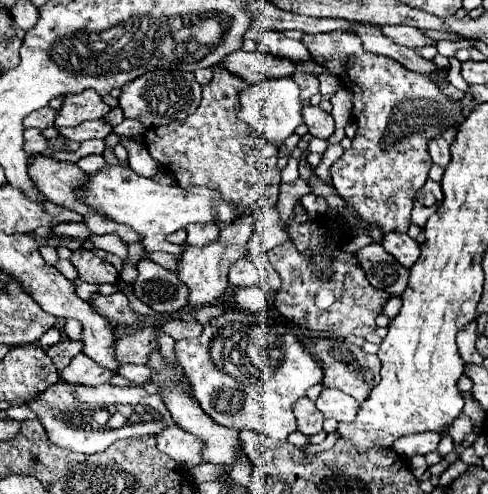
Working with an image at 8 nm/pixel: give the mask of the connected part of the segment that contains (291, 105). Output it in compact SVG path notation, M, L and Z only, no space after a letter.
M275 78L253 84L239 94L239 100L241 100L241 110L237 114L239 120L249 124L251 132L269 144L283 142L287 136L295 132L299 124L303 124L303 116L301 116L303 104L299 98L299 86L291 78Z

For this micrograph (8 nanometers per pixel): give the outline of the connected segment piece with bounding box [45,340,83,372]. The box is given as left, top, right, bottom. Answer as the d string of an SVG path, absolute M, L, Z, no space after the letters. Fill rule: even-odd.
M61 340L55 346L49 346L45 352L53 360L55 368L63 372L63 368L71 362L73 356L77 356L83 350L83 342L73 342L73 340Z

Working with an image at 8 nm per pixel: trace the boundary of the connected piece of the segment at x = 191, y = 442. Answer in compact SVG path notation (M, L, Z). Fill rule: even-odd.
M173 424L171 428L163 428L163 432L155 436L155 440L157 440L157 448L167 456L171 456L183 468L193 468L203 462L201 440L197 440L193 434L185 432L177 424Z

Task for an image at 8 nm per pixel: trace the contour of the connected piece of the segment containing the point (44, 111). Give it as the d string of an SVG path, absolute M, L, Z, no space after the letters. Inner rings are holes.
M43 106L43 108L35 110L35 112L31 112L31 114L23 120L23 122L25 122L23 126L25 126L25 128L39 128L39 130L43 130L43 128L47 128L47 126L53 126L55 116L57 116L57 110L49 108L49 106Z

